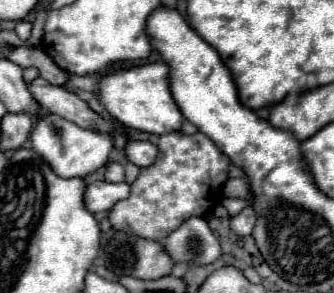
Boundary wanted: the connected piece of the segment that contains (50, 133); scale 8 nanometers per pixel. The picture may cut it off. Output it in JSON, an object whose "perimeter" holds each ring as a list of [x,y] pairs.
{"perimeter":[[[46,114],[40,118],[30,134],[32,138],[32,150],[60,176],[60,178],[84,178],[92,172],[96,172],[98,164],[106,164],[108,154],[114,146],[112,136],[100,134],[94,130],[86,130],[76,126],[74,122],[68,122],[56,114]]]}

